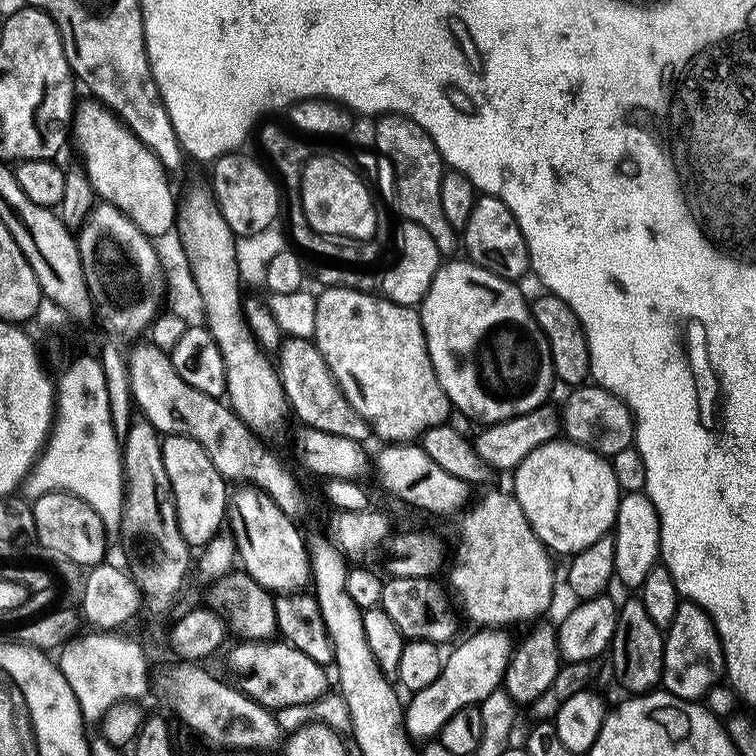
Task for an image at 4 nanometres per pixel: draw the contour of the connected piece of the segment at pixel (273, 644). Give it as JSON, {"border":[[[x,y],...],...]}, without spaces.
{"border":[[[283,639],[240,640],[230,648],[227,649],[228,657],[224,660],[228,667],[227,675],[234,681],[235,687],[266,709],[289,708],[327,693],[324,692],[328,688],[325,665],[314,662],[314,658],[306,658],[302,650]]]}

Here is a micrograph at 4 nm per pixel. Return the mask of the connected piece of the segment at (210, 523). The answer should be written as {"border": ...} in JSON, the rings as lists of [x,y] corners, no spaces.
{"border":[[[171,434],[163,437],[160,449],[166,466],[166,474],[172,483],[172,497],[176,499],[176,517],[178,526],[182,530],[182,538],[190,546],[203,546],[211,542],[212,537],[221,531],[220,523],[225,523],[226,513],[230,508],[230,484],[224,475],[217,470],[214,462],[210,462],[210,454],[197,440],[189,436],[173,436]]]}

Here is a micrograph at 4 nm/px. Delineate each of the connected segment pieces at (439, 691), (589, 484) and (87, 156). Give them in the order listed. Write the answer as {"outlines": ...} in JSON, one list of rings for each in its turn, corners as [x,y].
{"outlines":[[[[476,630],[469,640],[464,640],[452,653],[447,653],[438,678],[407,701],[402,712],[402,724],[413,741],[427,741],[439,733],[440,728],[454,714],[463,708],[479,705],[501,687],[504,673],[514,651],[513,641],[508,641],[507,631]]],[[[557,438],[526,454],[526,458],[522,458],[522,462],[514,469],[513,476],[516,477],[513,478],[510,488],[516,501],[522,506],[536,537],[553,553],[578,553],[596,539],[605,536],[616,523],[616,507],[620,505],[622,493],[614,478],[611,463],[598,452],[591,452],[567,439]]],[[[87,98],[75,105],[76,138],[84,152],[82,167],[88,175],[93,191],[103,200],[120,209],[133,224],[138,225],[150,238],[166,234],[177,223],[176,200],[172,197],[172,188],[168,185],[169,173],[164,171],[162,162],[145,144],[120,123],[110,108],[105,108],[99,100]]]]}

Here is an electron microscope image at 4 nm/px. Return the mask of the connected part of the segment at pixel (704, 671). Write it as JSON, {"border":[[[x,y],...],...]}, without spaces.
{"border":[[[681,602],[674,614],[674,622],[666,629],[666,635],[664,636],[663,687],[674,693],[678,698],[696,702],[707,697],[708,691],[714,685],[721,683],[724,675],[724,651],[720,645],[720,635],[716,632],[712,619],[696,604]]]}

